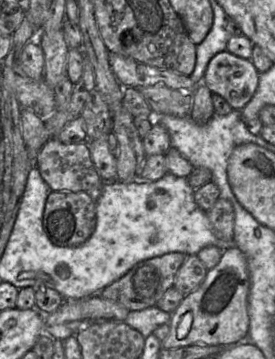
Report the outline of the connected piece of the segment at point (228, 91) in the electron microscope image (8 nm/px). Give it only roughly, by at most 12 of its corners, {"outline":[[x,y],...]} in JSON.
{"outline":[[225,50],[202,82],[242,110],[258,87],[250,59]]}

